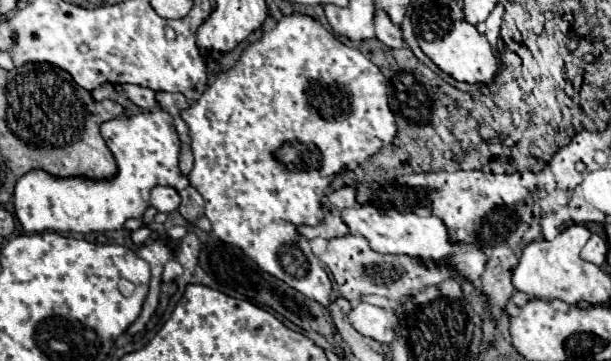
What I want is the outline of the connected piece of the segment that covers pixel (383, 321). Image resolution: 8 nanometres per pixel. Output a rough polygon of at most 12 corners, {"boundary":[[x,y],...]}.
{"boundary":[[361,303],[349,313],[351,325],[379,343],[395,337],[395,315]]}

